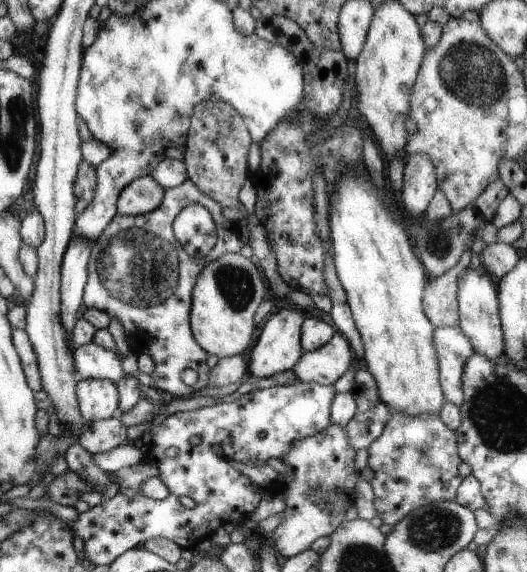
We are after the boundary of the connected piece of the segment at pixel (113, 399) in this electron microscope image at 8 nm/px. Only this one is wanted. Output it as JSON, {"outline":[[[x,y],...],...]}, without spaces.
{"outline":[[[80,379],[76,394],[87,421],[111,418],[119,408],[119,387],[109,380]]]}

